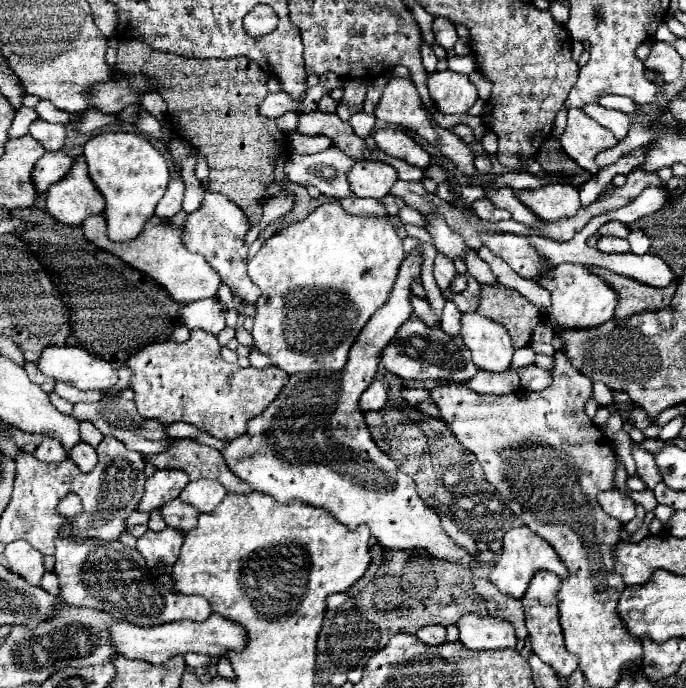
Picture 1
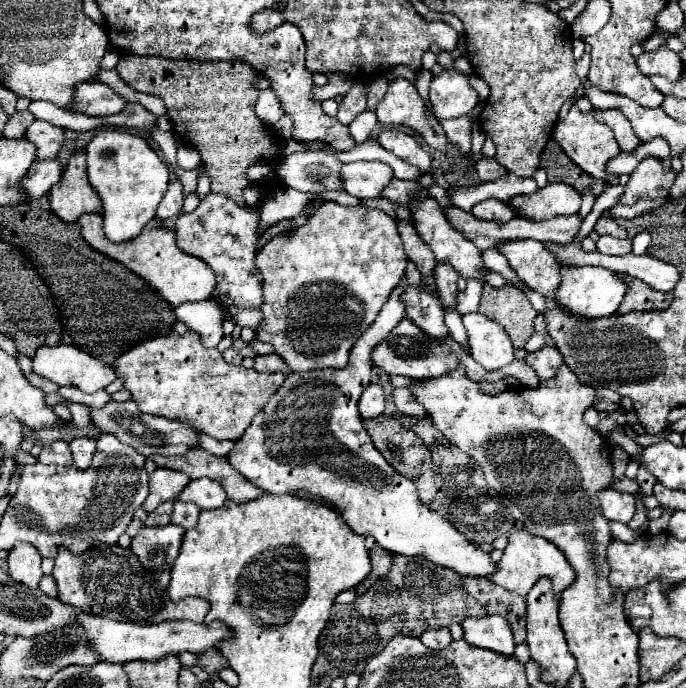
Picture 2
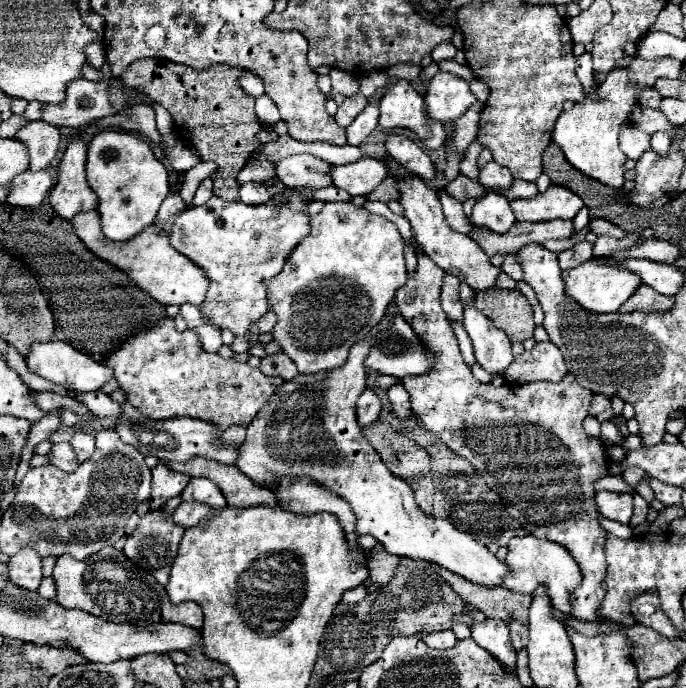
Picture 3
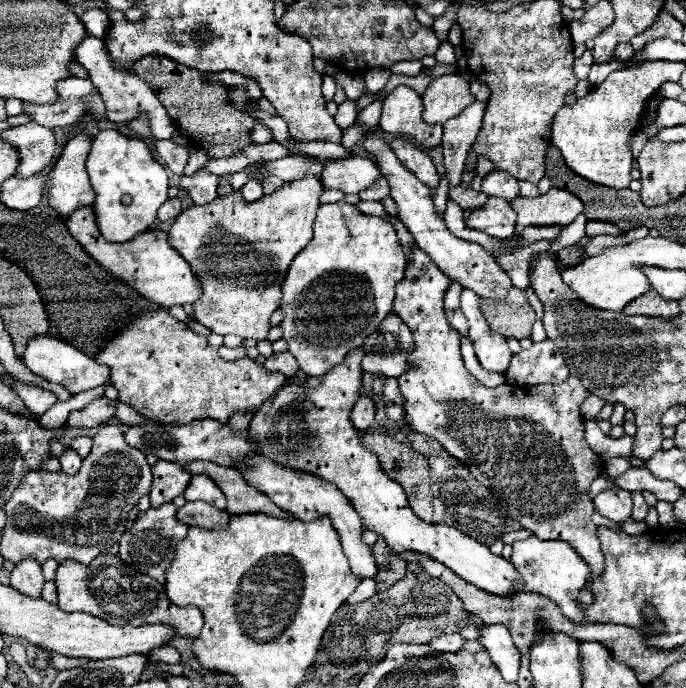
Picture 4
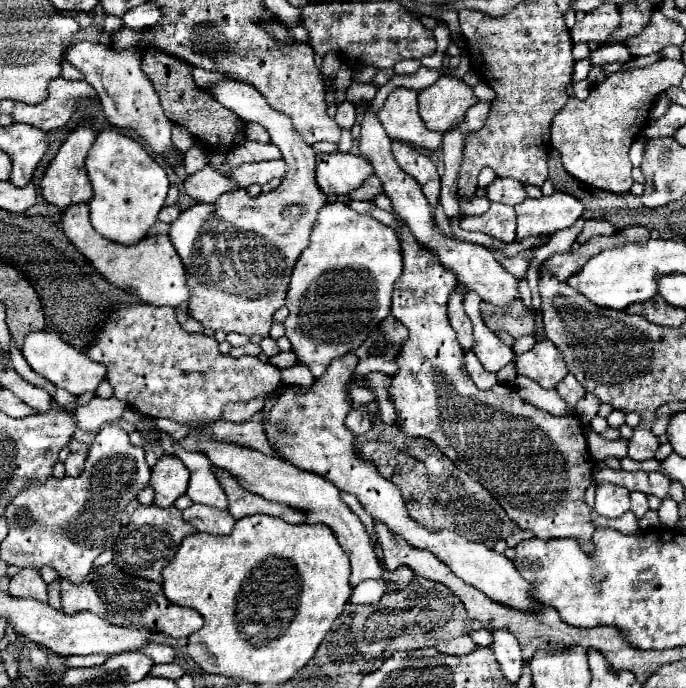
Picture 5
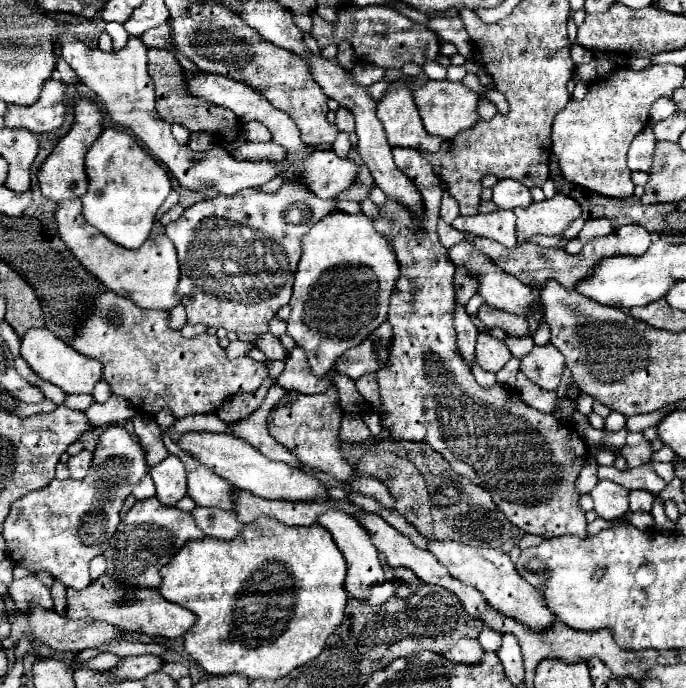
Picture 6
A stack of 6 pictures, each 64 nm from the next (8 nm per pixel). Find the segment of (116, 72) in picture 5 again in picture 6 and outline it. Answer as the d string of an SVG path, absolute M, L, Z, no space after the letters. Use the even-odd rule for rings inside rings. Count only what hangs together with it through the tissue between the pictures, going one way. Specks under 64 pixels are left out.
M72 32L60 34L60 52L62 58L72 66L72 70L78 74L78 78L94 90L102 104L106 106L106 112L110 120L118 126L130 128L150 150L154 158L164 162L164 166L174 174L174 178L180 182L180 186L198 190L204 186L216 186L220 194L236 194L238 190L256 188L266 184L268 180L278 176L278 164L274 162L236 162L230 152L222 146L214 146L208 152L192 152L188 146L180 146L172 132L170 124L164 122L156 112L156 96L154 96L154 84L146 70L146 46L140 38L130 38L130 42L120 52L104 52L100 48L94 48L82 40L78 40Z

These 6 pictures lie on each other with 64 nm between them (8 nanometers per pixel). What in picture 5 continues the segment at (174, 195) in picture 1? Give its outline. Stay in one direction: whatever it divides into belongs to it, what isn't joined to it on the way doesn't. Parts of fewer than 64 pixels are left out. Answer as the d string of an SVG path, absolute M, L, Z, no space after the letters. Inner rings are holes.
M172 204L172 206L164 206L158 214L158 220L160 222L174 222L178 216L180 216L180 206L178 204Z

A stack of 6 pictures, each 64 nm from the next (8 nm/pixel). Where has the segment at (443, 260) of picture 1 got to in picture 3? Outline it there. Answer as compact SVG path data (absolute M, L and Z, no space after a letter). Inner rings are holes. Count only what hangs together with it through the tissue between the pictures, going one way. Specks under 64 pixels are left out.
M444 272L444 284L442 284L442 296L440 296L440 302L442 302L442 308L446 312L446 316L450 320L458 320L462 322L462 302L460 302L460 296L458 296L458 284L460 280L448 272Z

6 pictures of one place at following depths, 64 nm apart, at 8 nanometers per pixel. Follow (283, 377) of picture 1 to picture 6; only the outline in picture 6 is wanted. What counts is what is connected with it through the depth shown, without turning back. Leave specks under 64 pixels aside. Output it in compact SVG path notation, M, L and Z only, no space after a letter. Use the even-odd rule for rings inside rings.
M106 292L102 296L92 296L90 312L70 342L80 354L88 358L96 358L104 364L104 380L110 384L112 394L128 400L136 410L156 416L162 410L172 410L174 418L180 420L190 414L214 414L228 398L236 394L254 394L268 374L268 366L264 362L256 362L250 356L230 360L226 352L218 346L216 336L202 334L194 338L184 338L180 330L170 328L170 312L168 310L146 310L136 306L130 298L122 298L114 292Z

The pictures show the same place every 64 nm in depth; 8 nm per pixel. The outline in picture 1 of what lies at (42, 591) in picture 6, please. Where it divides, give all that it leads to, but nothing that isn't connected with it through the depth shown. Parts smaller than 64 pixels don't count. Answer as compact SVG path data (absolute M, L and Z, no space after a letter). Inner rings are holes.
M14 540L6 544L4 556L8 560L8 568L22 578L26 578L30 584L40 584L44 568L44 556L26 540Z

